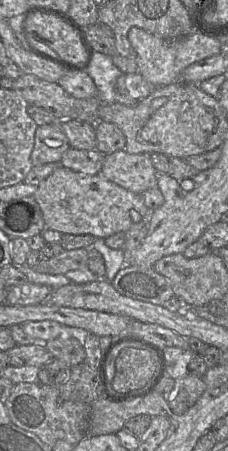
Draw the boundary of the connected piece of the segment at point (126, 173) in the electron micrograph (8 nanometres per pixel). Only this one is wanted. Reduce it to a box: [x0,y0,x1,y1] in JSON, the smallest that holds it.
[99,149,159,194]

